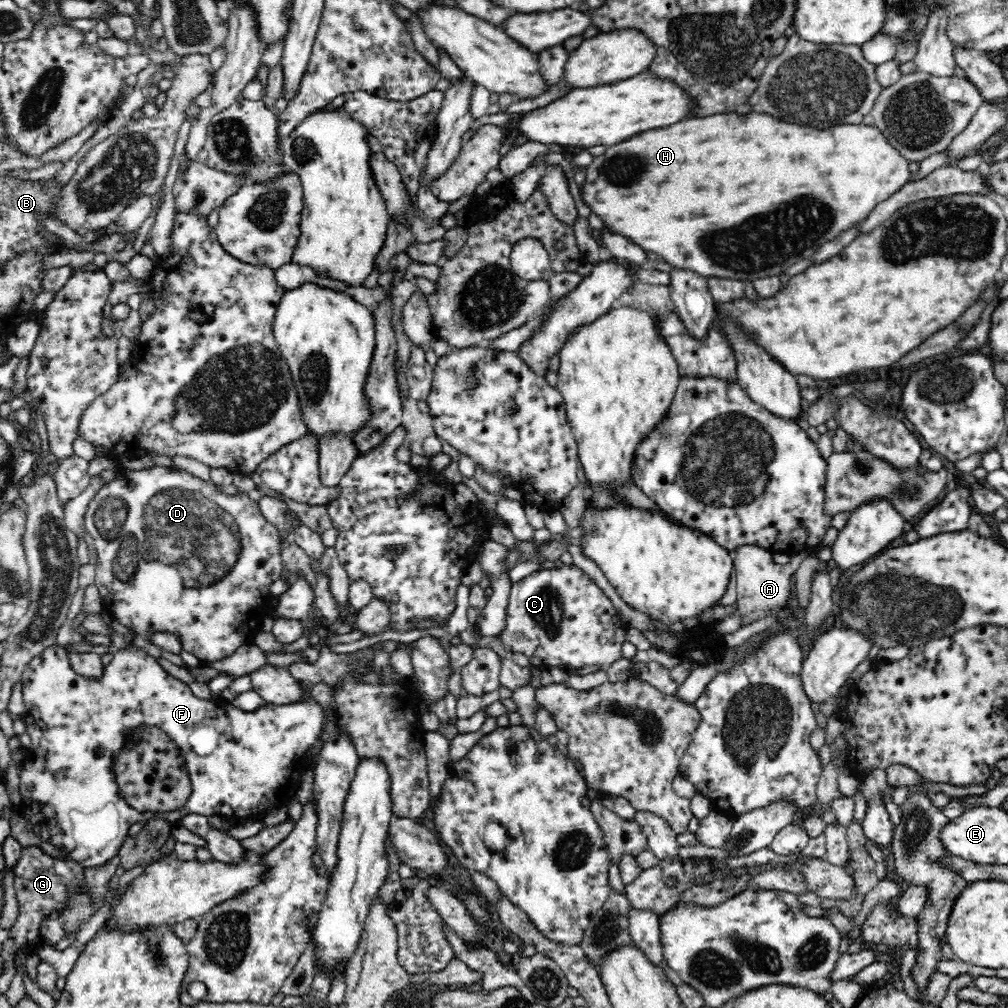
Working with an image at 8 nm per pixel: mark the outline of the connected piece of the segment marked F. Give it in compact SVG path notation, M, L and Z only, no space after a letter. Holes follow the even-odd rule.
M130 643L129 647L124 647L122 650L113 652L114 659L108 666L104 668L104 676L100 682L89 682L86 678L79 676L76 672L73 672L71 668L69 656L64 647L50 646L46 648L39 656L36 656L27 666L26 671L22 672L22 693L24 694L23 701L26 705L26 712L23 716L27 731L31 736L31 746L28 748L28 754L24 757L20 778L20 794L22 794L22 800L19 805L19 810L29 823L28 828L35 832L43 841L50 842L63 849L64 852L69 852L72 861L76 861L82 867L86 866L102 866L104 862L108 862L110 858L117 856L120 846L122 846L124 840L128 834L128 828L131 824L136 822L142 822L146 824L150 821L164 820L176 825L180 823L181 819L187 814L203 814L204 816L214 816L215 814L224 815L228 818L231 814L238 817L246 818L262 818L266 813L285 806L291 799L296 797L296 791L300 788L300 778L298 777L297 766L300 764L300 760L305 758L308 750L316 744L318 736L323 730L323 710L318 702L310 696L310 690L306 690L308 698L305 701L300 701L298 704L290 704L286 706L278 706L274 704L266 704L262 708L258 708L255 712L244 712L238 708L235 708L231 703L224 701L208 701L208 699L196 698L190 691L190 688L172 678L170 674L167 674L157 660L150 656L144 647L138 647ZM141 725L150 725L152 727L158 727L163 732L167 733L175 743L176 746L181 748L181 753L185 756L185 761L192 779L192 796L188 799L186 805L182 808L172 810L170 812L156 812L156 813L139 813L134 810L124 799L120 797L119 787L116 785L114 774L114 762L116 762L116 752L122 748L124 744L124 734L136 729Z

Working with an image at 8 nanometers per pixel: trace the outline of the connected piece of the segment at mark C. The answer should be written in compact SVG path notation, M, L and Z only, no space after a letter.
M562 565L542 568L531 572L511 586L506 607L507 619L500 640L506 651L524 653L530 658L530 666L547 669L550 666L583 667L599 664L603 669L622 659L621 648L624 644L624 632L627 624L620 621L616 608L608 596L577 565Z

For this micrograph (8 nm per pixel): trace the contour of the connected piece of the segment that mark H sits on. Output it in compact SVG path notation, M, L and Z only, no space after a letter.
M734 111L732 114L692 118L668 128L645 130L622 144L610 146L602 156L596 156L586 169L586 181L580 188L580 195L590 211L604 222L606 230L610 228L616 234L632 238L632 242L644 248L645 252L660 255L673 269L693 270L705 277L731 278L739 281L755 281L757 278L778 275L792 264L796 264L798 260L812 256L814 252L818 252L822 244L836 238L842 230L850 228L852 224L864 220L878 202L887 200L911 180L909 161L890 145L882 135L882 131L874 125L848 124L848 126L834 126L832 130L816 130L808 126L780 122L770 114L756 114L756 112L734 114Z

